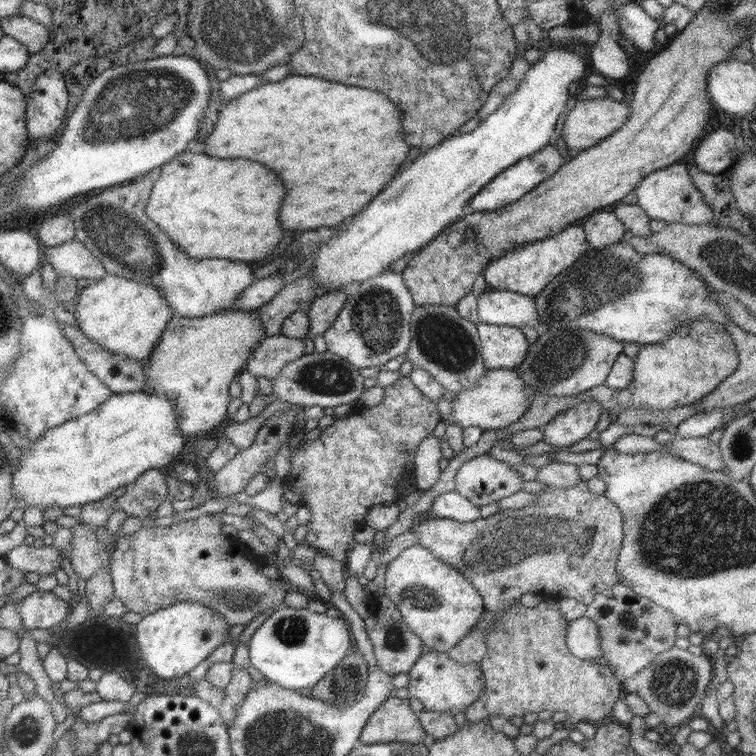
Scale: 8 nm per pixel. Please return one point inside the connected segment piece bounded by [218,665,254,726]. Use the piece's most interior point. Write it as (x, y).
(240, 682)

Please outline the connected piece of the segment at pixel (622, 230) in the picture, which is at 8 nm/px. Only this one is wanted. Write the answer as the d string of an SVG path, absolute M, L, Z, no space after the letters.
M612 209L595 211L580 224L585 228L589 246L595 249L623 241L628 231Z

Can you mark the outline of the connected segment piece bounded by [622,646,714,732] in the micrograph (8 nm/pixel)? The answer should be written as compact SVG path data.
M672 647L658 654L642 670L627 678L622 687L627 693L637 694L649 706L651 712L660 714L662 723L675 731L699 713L713 680L714 658L690 653L688 649Z

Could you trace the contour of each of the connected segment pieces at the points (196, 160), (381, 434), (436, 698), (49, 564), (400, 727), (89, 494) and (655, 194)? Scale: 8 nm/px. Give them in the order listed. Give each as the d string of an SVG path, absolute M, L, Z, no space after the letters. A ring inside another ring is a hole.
M182 152L175 156L168 164L162 166L160 178L153 184L152 196L148 199L147 207L145 208L146 214L156 223L162 230L166 230L166 234L186 253L189 257L195 259L201 258L221 258L231 261L240 261L247 264L258 262L266 256L270 256L276 246L280 244L280 240L284 238L284 228L280 224L280 208L282 208L282 200L286 196L286 186L282 182L282 178L272 172L270 168L246 160L246 158L212 158L208 154L194 154L194 152Z
M409 377L400 378L384 390L385 397L381 404L373 408L362 406L362 424L360 414L334 416L332 424L322 431L318 440L306 441L296 448L290 448L291 471L286 474L283 482L298 491L301 505L312 512L308 524L310 531L304 543L322 549L330 558L344 563L354 543L354 532L365 525L368 511L374 505L394 504L401 500L399 484L410 475L412 465L415 465L415 450L424 438L433 434L434 427L442 421L436 403L425 397ZM401 444L406 444L408 453L400 453Z
M434 650L422 655L414 663L409 676L407 688L410 697L419 698L428 710L447 712L452 716L459 712L465 714L465 708L478 700L485 688L485 676L479 663L457 663L448 653Z
M25 543L14 547L5 554L6 562L18 570L36 572L43 576L55 574L62 566L63 556L54 545L44 545L37 547L35 544L27 546Z
M388 697L370 717L361 732L360 742L376 744L405 742L420 744L430 741L419 715L410 707L408 698Z
M140 391L120 394L113 393L110 398L106 400L106 402L104 402L101 406L98 406L98 408L96 408L96 410L92 413L80 416L77 419L74 418L69 420L60 426L55 426L54 428L47 430L41 438L32 440L34 445L32 445L32 448L29 450L23 450L20 461L18 461L20 462L20 465L16 467L16 473L12 475L14 496L17 498L20 505L36 505L41 506L44 509L51 506L61 506L64 508L79 504L84 506L89 502L96 502L101 498L106 498L108 495L111 495L114 490L120 488L120 486L128 486L132 483L136 483L136 480L138 480L142 473L151 469L160 469L163 466L170 464L172 460L177 460L183 455L183 453L185 453L188 442L187 438L180 430L179 422L180 416L178 416L178 412L176 412L176 406L174 406L170 400L166 400L166 398L160 398L160 396L154 396L154 394L148 394L148 392Z
M679 162L647 174L634 190L638 195L637 205L641 206L650 218L665 220L667 223L720 228L718 222L714 222L714 212L710 204L704 201L704 196L694 186L688 170L688 166Z

